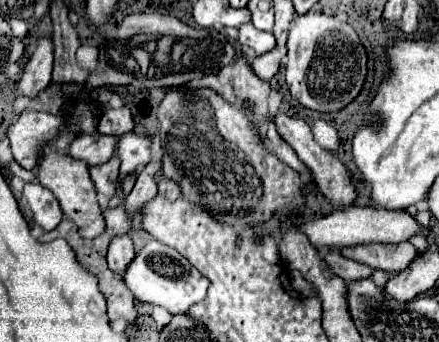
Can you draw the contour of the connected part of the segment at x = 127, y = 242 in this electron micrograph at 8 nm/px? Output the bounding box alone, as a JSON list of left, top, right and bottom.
[107,235,135,275]

